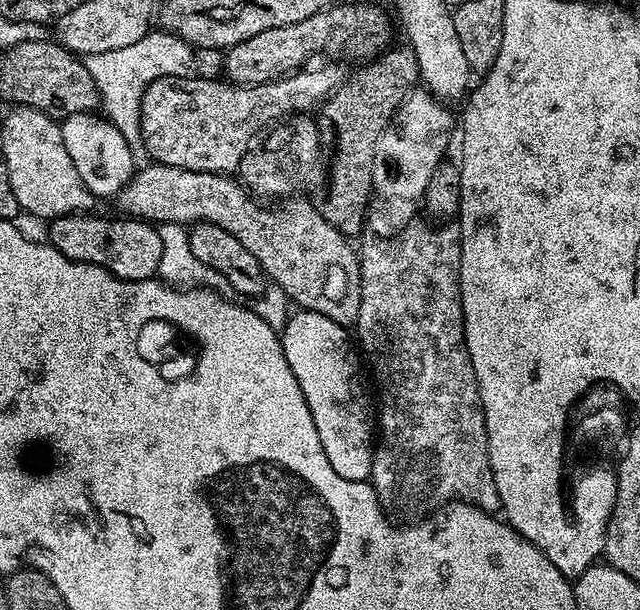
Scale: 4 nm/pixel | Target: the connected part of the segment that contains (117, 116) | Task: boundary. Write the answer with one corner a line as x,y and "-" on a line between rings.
160,29
148,32
145,37
128,47
102,53
90,54
83,58
85,69
96,83
99,102
111,121
128,143
130,149
145,148
139,129
139,113
142,110
143,91
154,81
164,77
187,77
196,63
193,46
173,33

